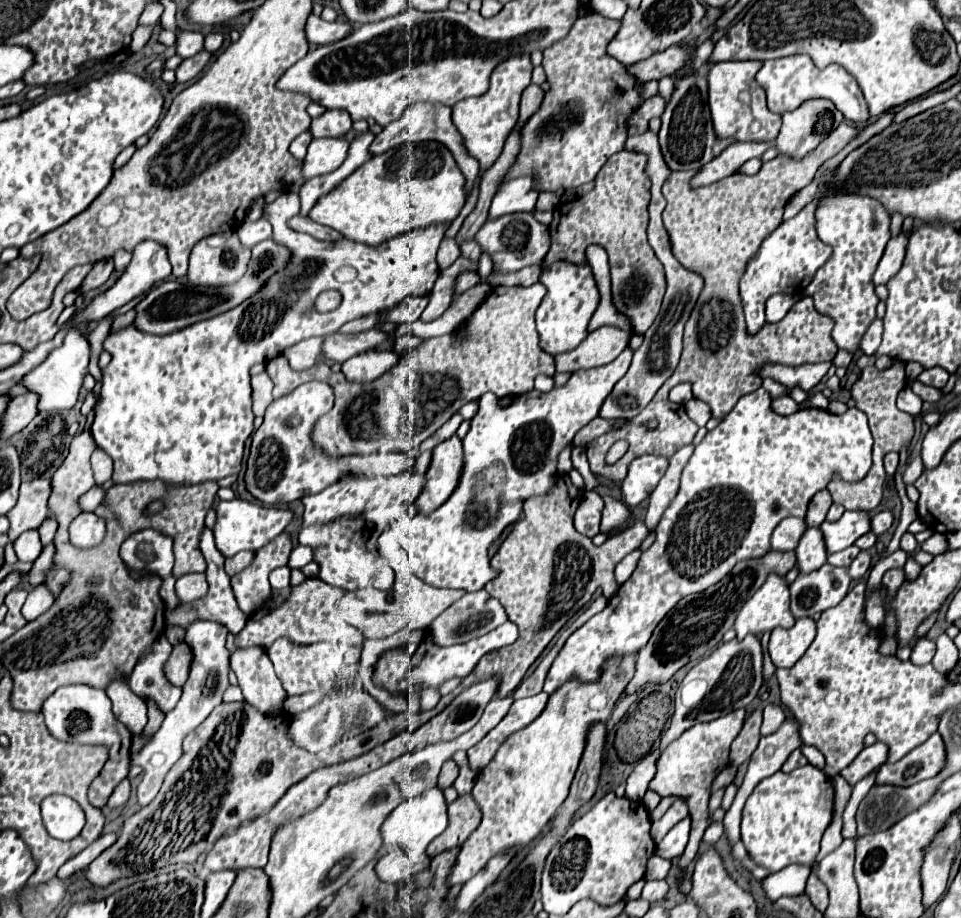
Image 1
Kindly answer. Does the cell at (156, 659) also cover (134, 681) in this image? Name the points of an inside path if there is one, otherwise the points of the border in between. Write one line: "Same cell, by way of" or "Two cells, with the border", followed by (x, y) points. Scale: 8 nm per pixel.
Same cell, by way of (147, 670)

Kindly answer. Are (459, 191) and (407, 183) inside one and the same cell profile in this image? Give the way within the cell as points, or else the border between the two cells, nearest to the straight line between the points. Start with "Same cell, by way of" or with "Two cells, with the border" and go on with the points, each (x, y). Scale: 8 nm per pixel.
Same cell, by way of (429, 198)

